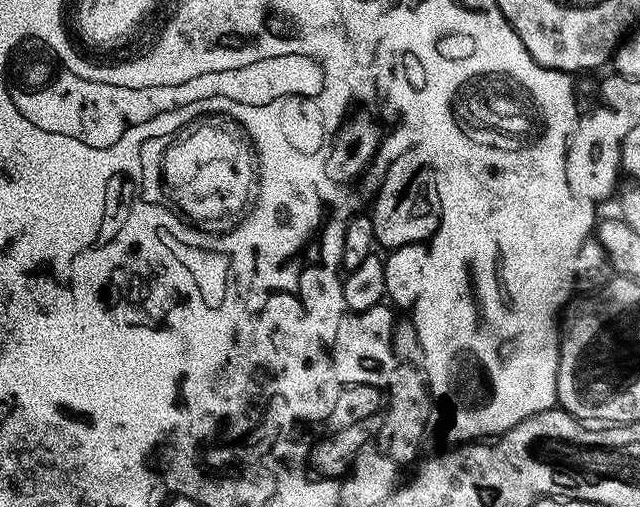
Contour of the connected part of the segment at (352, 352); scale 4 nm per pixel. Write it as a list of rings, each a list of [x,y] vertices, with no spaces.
[[[382,303],[358,313],[346,312],[339,319],[338,330],[331,335],[331,356],[337,368],[337,375],[344,386],[385,387],[393,380],[399,358],[393,350],[395,316],[393,317],[392,311],[394,312],[388,304]]]

